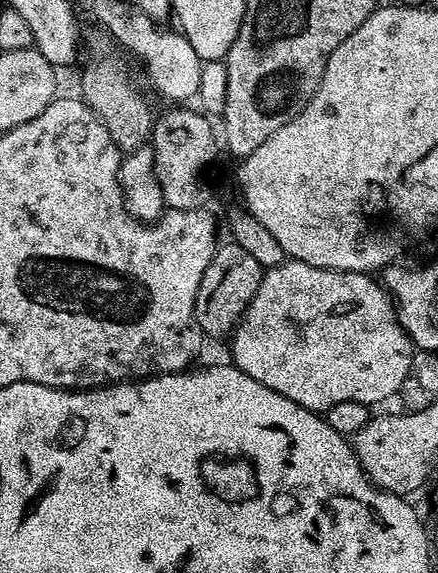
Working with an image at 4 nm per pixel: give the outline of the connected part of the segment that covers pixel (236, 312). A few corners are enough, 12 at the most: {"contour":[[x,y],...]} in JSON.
{"contour":[[232,240],[219,245],[194,319],[207,339],[233,335],[264,268]]}

